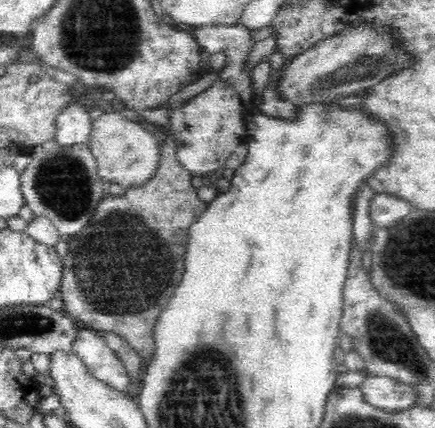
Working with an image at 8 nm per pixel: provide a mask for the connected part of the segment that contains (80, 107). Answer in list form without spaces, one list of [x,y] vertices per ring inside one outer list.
[[[75,99],[58,115],[54,141],[63,147],[88,143],[92,134],[93,119],[88,110],[94,99]]]

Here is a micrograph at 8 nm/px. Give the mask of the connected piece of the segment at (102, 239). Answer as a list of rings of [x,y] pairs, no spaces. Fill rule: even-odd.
[[[134,117],[134,119],[136,122],[140,123],[146,131],[154,136],[158,136],[158,139],[160,139],[162,148],[160,166],[154,173],[154,176],[144,186],[127,188],[122,195],[105,196],[105,198],[100,201],[100,204],[98,204],[97,211],[95,212],[92,223],[89,224],[88,228],[83,228],[82,233],[67,240],[69,249],[65,256],[65,260],[63,261],[63,277],[58,296],[62,297],[62,300],[64,301],[64,312],[70,314],[74,320],[82,320],[82,322],[85,322],[87,328],[92,328],[97,332],[102,330],[119,334],[119,336],[121,336],[138,353],[138,355],[143,359],[150,360],[155,352],[154,327],[157,318],[166,306],[168,306],[168,303],[170,302],[174,291],[178,288],[178,284],[180,284],[185,271],[185,254],[189,239],[189,228],[198,220],[198,217],[206,210],[209,203],[200,200],[200,197],[197,195],[197,189],[190,183],[190,180],[192,180],[190,172],[178,162],[175,147],[176,144],[173,142],[173,137],[169,131],[169,127],[159,127],[156,126],[156,124],[150,124],[150,122],[146,122],[140,117]]]

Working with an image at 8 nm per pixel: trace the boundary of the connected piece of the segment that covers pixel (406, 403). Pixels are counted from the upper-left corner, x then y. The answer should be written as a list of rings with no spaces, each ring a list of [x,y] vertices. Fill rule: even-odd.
[[[369,376],[360,384],[364,400],[385,411],[400,411],[414,407],[416,391],[406,384],[398,383],[387,376]]]

